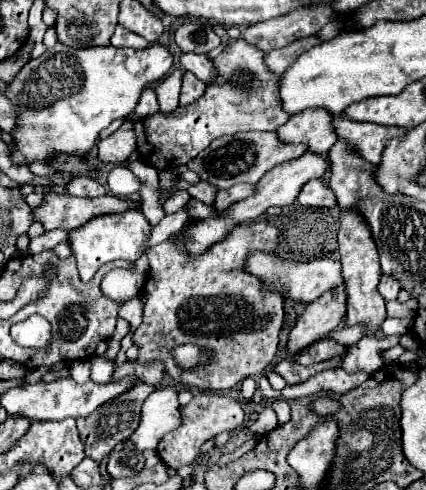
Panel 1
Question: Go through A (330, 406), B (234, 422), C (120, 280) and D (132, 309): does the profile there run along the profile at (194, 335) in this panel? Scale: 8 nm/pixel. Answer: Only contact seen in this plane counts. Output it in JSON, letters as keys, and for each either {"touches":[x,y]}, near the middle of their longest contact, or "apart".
{"A":"apart","B":{"touches":[213,390]},"C":{"touches":[148,270]},"D":{"touches":[143,310]}}

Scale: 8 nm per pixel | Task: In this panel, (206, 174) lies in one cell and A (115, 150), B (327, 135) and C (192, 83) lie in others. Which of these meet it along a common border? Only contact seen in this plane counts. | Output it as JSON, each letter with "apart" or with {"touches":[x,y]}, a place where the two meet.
{"A":"apart","B":{"touches":[290,144]},"C":"apart"}

